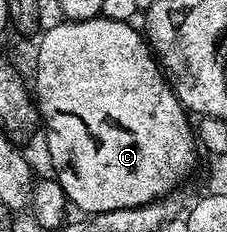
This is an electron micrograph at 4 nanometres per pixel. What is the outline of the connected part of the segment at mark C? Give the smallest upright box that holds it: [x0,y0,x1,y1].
[32,16,196,216]

